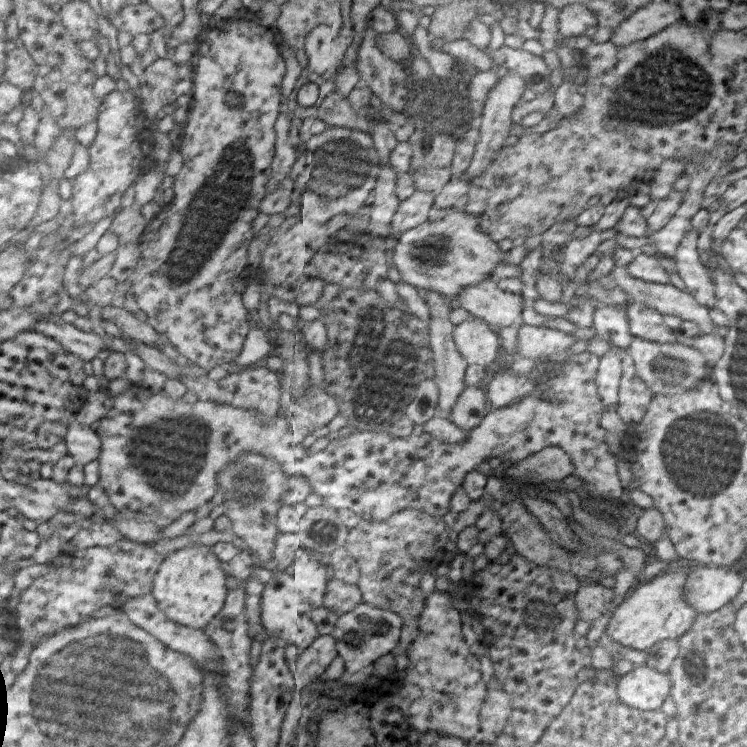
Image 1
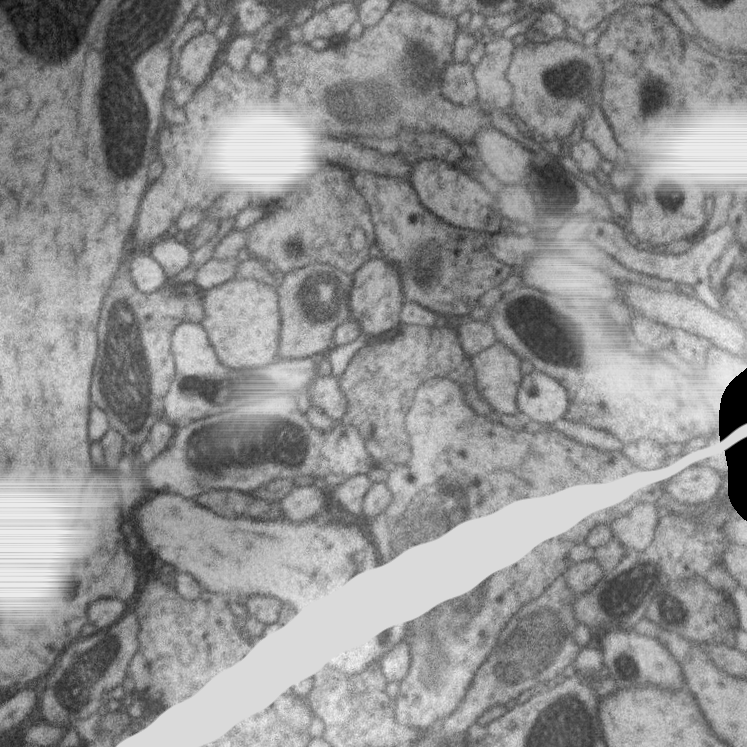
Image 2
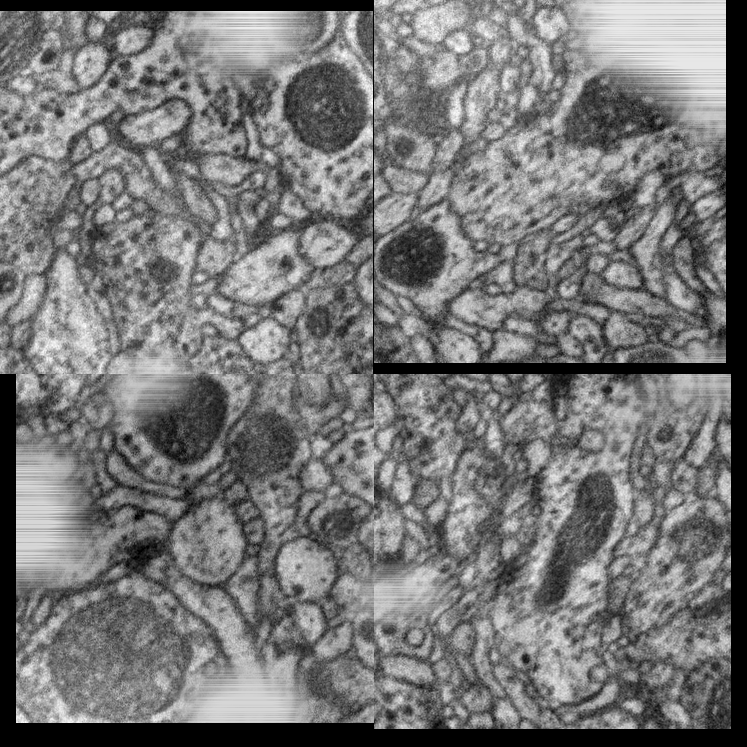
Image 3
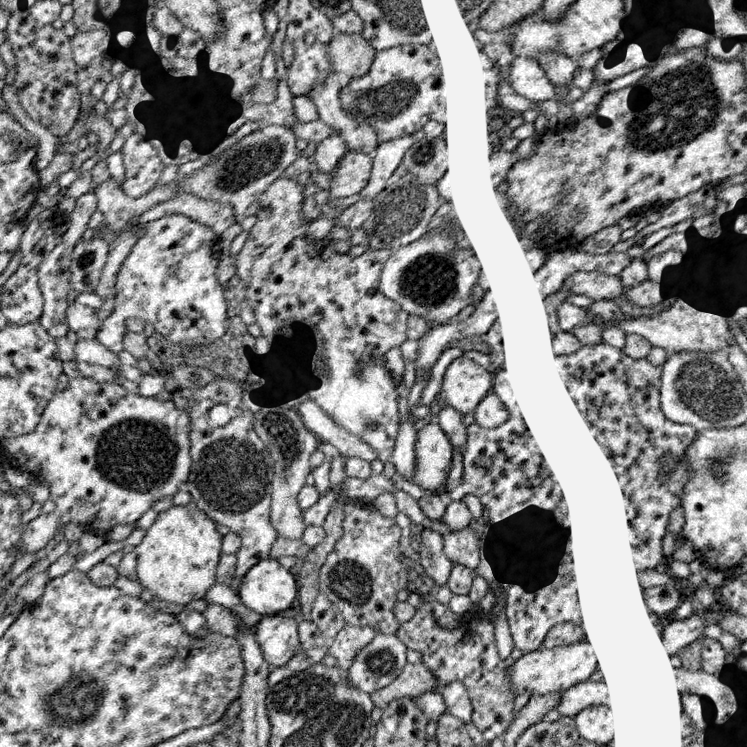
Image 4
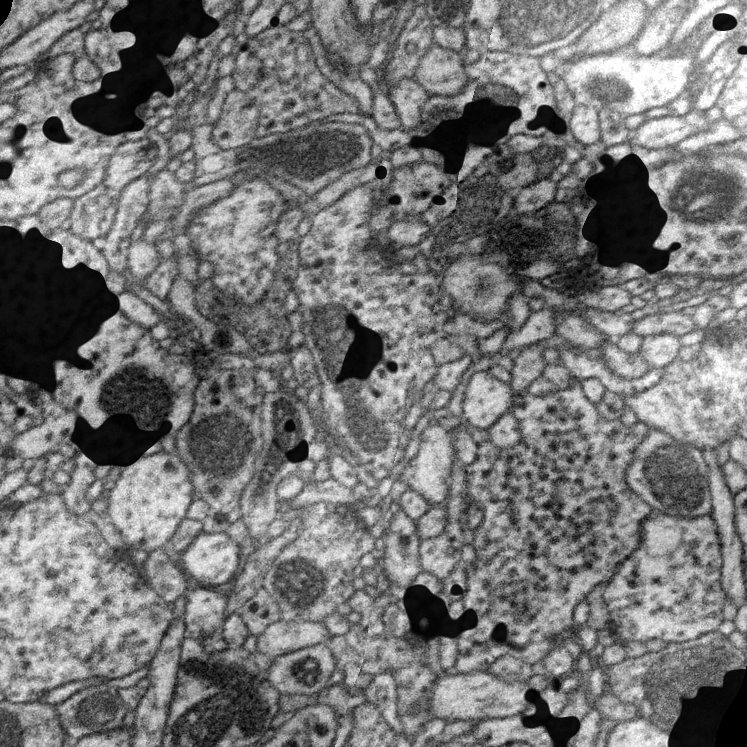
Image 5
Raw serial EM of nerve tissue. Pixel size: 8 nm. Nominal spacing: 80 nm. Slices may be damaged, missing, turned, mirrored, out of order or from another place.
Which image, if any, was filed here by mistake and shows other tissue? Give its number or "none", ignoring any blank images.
2

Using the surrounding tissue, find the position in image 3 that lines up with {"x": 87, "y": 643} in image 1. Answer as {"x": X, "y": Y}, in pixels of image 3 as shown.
{"x": 104, "y": 603}

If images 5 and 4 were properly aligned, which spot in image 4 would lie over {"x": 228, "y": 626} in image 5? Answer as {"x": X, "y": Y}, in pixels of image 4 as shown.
{"x": 303, "y": 643}

